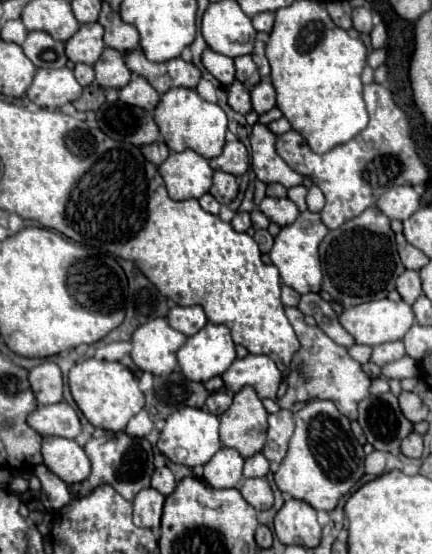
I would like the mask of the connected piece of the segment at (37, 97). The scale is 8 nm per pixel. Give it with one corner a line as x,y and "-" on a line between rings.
39,68
27,90
27,98
43,108
61,108
67,102
75,102
81,96
81,90
83,88
75,80
73,70

